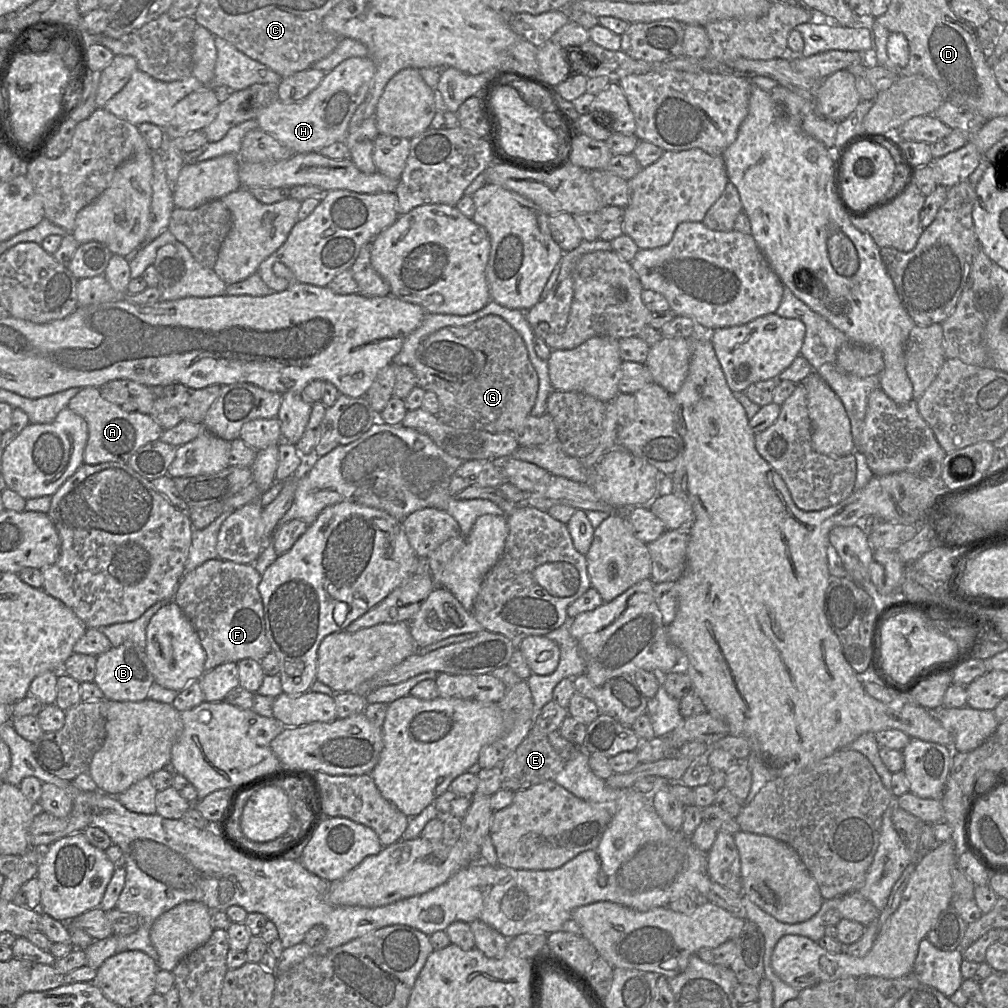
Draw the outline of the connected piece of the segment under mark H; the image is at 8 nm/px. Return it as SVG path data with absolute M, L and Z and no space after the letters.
M369 56L348 58L332 71L327 72L318 87L305 98L295 103L284 103L277 99L264 107L256 118L259 128L287 146L294 154L319 152L325 146L342 141L348 133L349 122L353 114L368 94L375 71L375 64Z

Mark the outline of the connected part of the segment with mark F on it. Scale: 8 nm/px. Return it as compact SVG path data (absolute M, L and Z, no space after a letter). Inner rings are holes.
M210 559L186 573L173 598L194 626L205 651L205 672L243 659L260 662L272 651L264 629L264 608L258 585L261 575L254 565Z

